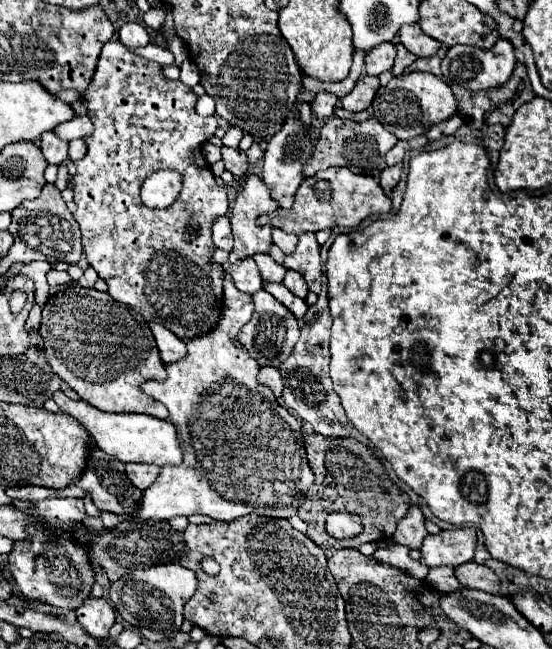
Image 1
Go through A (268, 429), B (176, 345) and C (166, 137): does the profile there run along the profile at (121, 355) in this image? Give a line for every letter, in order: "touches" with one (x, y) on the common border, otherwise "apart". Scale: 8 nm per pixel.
A: touches (153, 397)
B: touches (156, 344)
C: touches (128, 305)

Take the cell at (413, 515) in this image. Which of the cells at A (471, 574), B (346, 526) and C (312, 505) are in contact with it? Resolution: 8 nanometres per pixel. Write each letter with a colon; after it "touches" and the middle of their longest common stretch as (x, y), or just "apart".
A: apart
B: apart
C: touches (398, 521)

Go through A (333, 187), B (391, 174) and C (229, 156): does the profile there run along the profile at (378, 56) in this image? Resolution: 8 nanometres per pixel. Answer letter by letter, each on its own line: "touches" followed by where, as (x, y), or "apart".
A: apart
B: apart
C: apart

